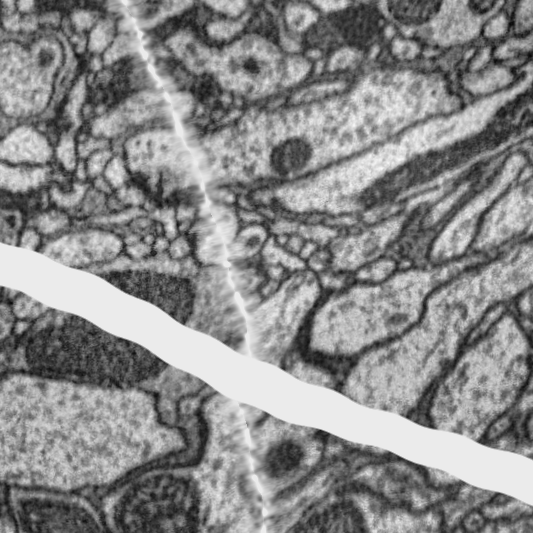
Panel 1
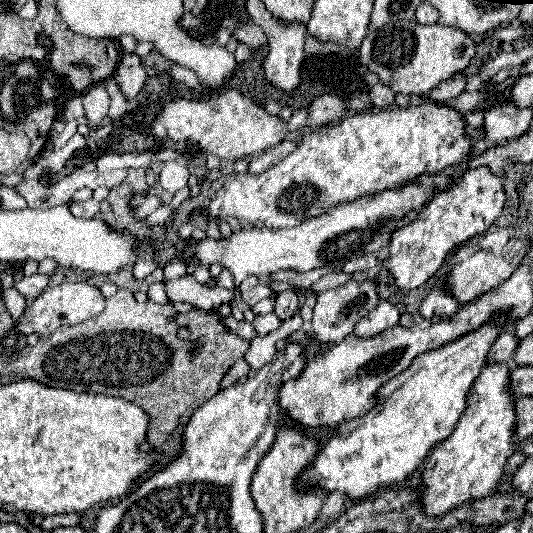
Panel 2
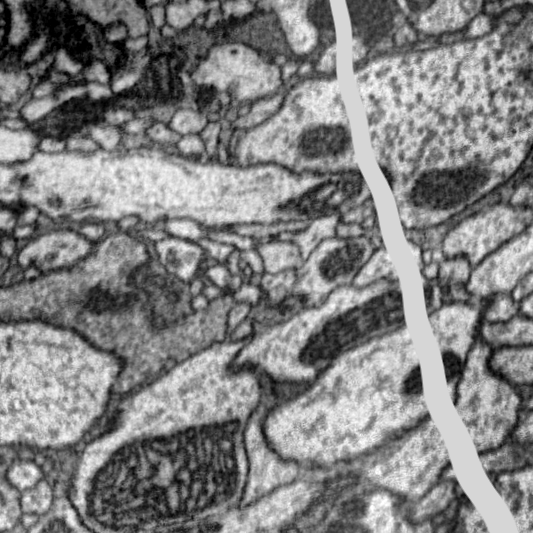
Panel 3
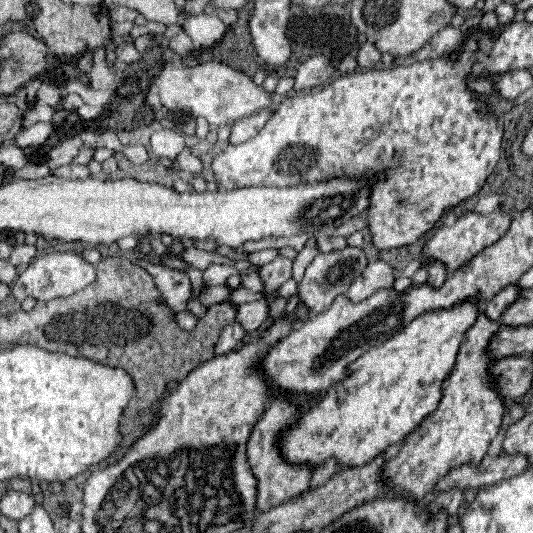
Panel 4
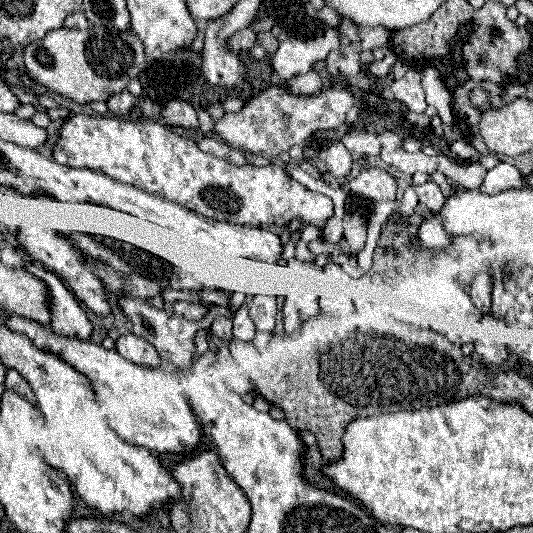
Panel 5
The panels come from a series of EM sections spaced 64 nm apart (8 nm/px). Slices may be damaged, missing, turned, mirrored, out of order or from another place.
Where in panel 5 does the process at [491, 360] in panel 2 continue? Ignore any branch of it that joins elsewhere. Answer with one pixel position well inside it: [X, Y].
[13, 381]

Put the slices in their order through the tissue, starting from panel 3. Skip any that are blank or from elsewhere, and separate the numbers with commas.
3, 4, 2, 5, 1

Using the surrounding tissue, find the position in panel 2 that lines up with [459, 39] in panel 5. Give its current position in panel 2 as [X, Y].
[46, 49]

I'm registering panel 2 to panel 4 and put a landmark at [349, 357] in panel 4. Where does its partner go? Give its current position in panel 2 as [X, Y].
[353, 395]

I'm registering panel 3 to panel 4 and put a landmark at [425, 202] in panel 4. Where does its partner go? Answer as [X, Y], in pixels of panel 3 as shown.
[458, 185]

